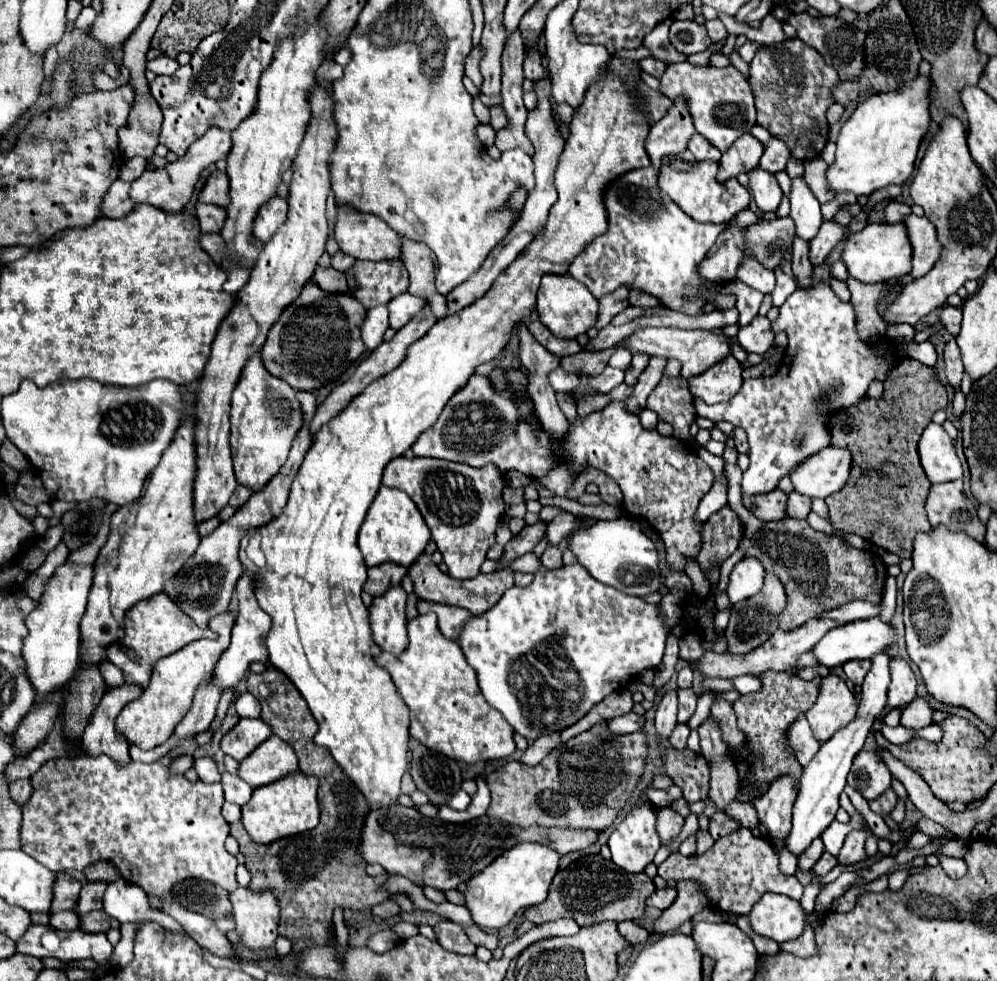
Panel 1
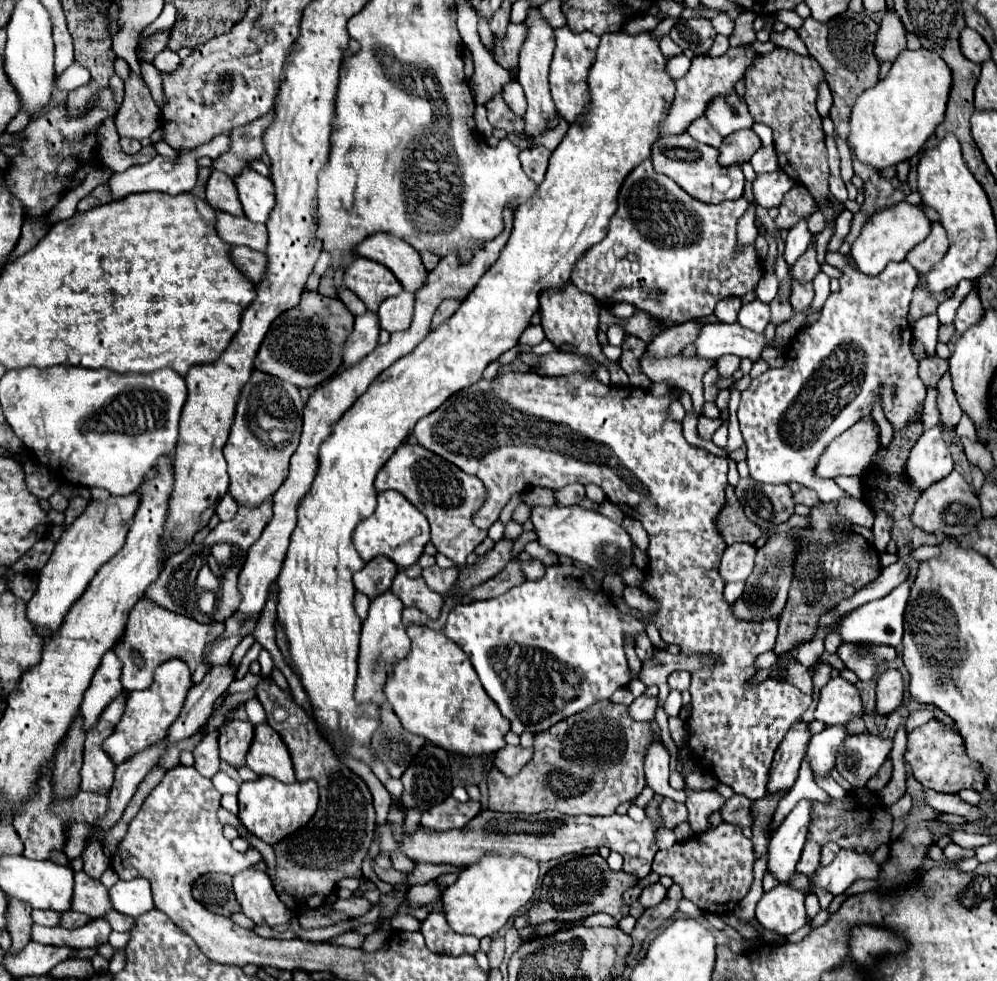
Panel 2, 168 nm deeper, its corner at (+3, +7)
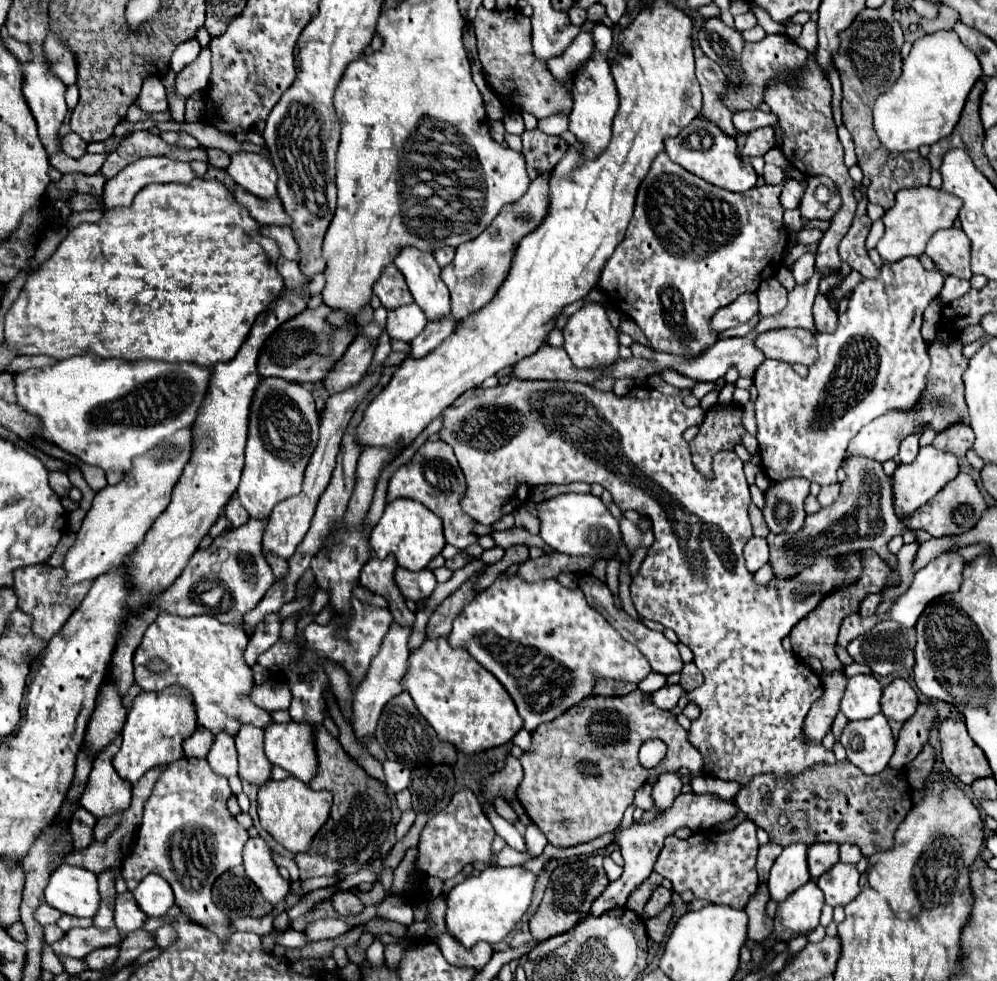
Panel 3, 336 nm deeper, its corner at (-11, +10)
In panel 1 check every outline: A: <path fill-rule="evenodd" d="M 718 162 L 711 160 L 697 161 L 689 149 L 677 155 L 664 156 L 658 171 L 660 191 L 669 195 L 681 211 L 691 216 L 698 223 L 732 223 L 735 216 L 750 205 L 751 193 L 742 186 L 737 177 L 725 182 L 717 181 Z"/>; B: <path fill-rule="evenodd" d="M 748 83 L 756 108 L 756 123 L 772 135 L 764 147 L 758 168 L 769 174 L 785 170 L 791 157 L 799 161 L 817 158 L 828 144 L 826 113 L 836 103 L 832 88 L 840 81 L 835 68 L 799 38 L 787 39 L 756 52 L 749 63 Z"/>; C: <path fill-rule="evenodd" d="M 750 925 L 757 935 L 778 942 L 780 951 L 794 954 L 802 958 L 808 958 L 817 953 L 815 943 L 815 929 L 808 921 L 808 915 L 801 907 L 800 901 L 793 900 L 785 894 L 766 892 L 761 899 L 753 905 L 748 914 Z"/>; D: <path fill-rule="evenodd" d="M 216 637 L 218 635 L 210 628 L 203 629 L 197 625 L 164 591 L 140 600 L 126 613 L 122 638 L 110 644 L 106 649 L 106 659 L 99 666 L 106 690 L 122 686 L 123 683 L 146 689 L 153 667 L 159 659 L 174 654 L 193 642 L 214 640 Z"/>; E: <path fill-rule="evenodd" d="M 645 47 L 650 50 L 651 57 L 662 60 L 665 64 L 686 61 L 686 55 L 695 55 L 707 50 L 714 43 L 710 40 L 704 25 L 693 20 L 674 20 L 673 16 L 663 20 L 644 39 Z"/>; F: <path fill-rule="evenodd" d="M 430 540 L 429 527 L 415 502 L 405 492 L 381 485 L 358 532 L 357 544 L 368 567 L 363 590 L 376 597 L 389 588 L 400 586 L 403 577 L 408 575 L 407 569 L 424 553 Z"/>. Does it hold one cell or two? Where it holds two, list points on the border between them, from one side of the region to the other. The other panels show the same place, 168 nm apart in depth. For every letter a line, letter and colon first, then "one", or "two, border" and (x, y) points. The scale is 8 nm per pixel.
A: one
B: two, border (772, 136), (775, 135), (781, 138), (792, 156)
C: two, border (807, 919), (799, 935), (778, 943)
D: two, border (106, 659), (112, 661), (119, 668), (124, 682)
E: two, border (674, 20), (667, 31), (668, 40), (685, 55)
F: two, border (368, 568), (384, 561), (393, 561), (408, 568)

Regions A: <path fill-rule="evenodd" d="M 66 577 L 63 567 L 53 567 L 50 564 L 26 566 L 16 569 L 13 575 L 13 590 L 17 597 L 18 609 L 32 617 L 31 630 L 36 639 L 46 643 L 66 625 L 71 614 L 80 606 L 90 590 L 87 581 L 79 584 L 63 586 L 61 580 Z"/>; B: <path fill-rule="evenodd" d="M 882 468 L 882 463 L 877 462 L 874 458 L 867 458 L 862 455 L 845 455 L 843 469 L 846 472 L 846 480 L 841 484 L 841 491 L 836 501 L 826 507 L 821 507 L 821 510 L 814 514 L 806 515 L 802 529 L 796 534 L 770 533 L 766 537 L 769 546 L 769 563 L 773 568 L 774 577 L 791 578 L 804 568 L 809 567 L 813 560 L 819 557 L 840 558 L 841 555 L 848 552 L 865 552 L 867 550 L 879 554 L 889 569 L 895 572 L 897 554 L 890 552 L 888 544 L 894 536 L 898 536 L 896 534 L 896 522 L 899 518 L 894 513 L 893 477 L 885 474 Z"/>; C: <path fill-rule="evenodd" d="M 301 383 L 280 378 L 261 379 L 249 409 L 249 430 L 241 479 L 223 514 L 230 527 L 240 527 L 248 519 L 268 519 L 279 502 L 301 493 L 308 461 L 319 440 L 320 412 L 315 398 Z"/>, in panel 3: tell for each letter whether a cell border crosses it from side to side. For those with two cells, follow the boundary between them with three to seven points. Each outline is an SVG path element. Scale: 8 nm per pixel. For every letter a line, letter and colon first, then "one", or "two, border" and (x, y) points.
A: one
B: one
C: two, border (235, 493), (241, 505), (250, 517)

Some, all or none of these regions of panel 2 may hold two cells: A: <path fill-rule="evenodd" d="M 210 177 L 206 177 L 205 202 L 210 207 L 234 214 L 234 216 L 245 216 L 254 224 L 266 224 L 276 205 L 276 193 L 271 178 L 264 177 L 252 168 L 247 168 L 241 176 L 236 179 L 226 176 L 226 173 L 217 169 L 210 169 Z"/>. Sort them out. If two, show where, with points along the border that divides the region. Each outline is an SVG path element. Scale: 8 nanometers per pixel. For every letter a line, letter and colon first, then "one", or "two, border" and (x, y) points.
A: two, border (234, 179), (233, 182), (243, 215)

